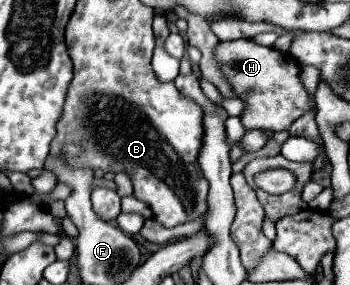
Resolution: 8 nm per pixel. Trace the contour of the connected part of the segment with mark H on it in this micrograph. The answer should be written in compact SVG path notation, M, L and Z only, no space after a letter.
M250 39L226 41L216 45L216 59L220 61L220 71L224 73L226 81L230 81L234 95L246 103L240 115L246 129L288 129L314 105L298 77L300 65L292 57L276 53L272 47L256 45Z

